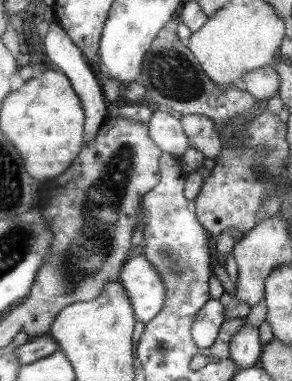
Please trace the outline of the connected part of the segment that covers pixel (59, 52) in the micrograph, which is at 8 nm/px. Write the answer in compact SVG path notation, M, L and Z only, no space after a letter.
M53 20L47 37L43 38L43 48L47 57L70 79L71 84L75 88L75 92L82 99L83 109L86 111L86 143L92 141L100 131L100 128L107 119L107 107L109 102L103 93L102 84L97 76L98 70L96 67L87 61L83 56L83 50L80 50L69 35L64 31L64 28Z

